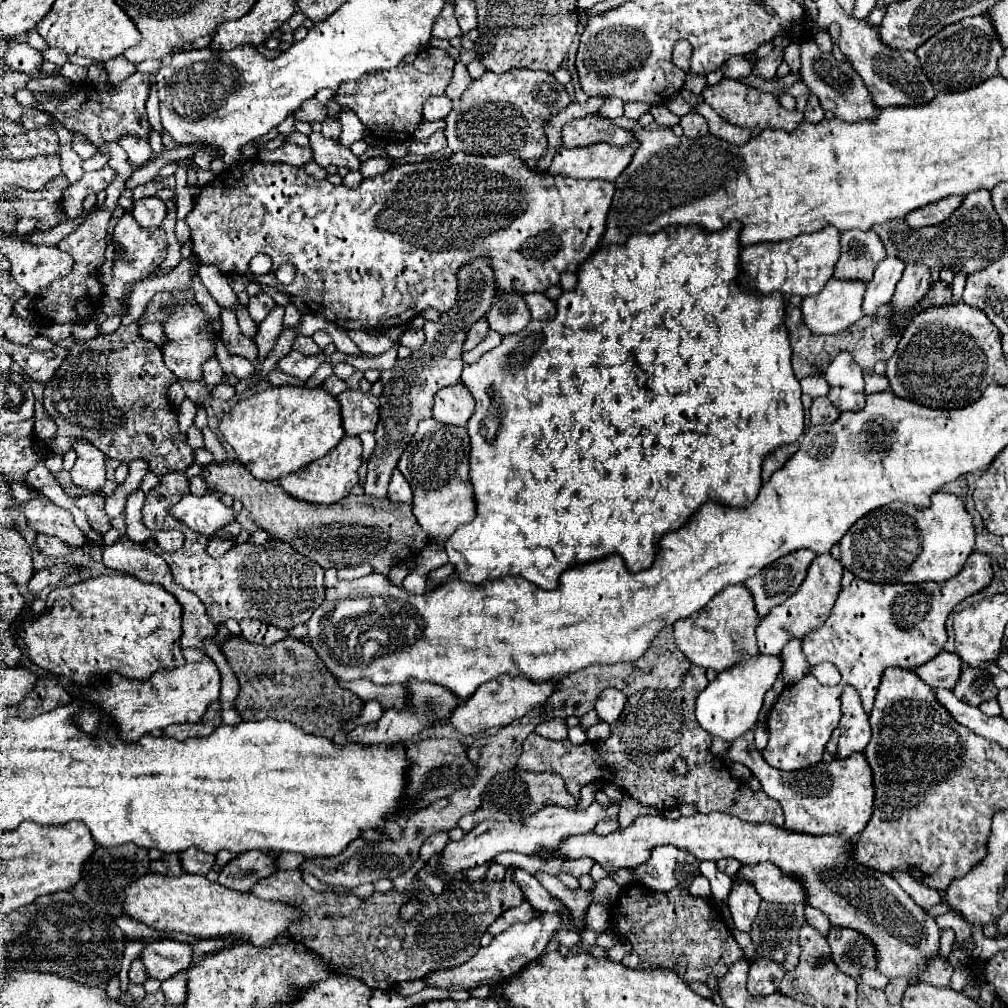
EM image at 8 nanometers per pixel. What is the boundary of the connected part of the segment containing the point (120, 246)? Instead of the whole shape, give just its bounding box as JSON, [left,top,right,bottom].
[104,212,166,298]

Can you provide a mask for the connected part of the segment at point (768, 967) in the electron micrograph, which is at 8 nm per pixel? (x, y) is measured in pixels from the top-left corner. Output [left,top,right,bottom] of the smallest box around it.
[748,958,786,996]

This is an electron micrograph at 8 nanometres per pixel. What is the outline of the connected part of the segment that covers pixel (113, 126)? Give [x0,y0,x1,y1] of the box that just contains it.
[34,72,150,148]

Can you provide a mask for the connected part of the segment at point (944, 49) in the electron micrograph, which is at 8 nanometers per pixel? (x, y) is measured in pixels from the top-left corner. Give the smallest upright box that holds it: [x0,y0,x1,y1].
[916,16,1004,92]

